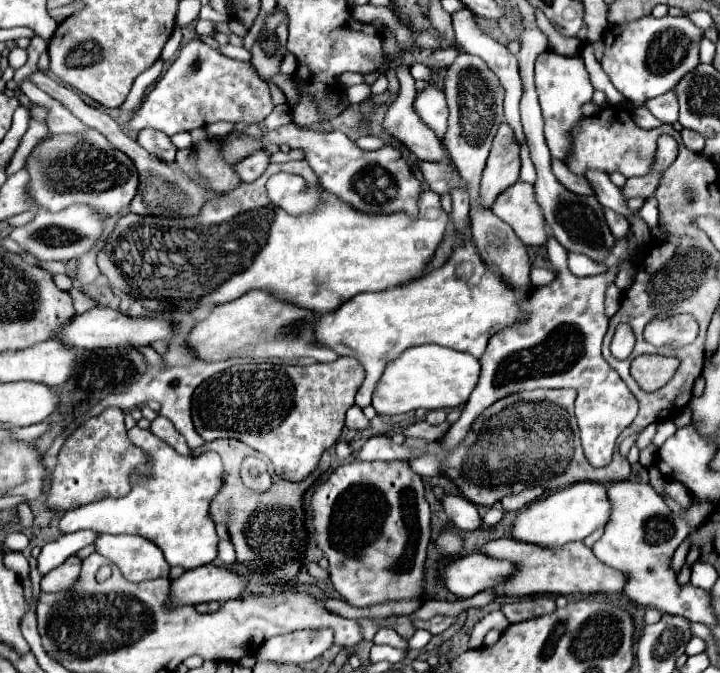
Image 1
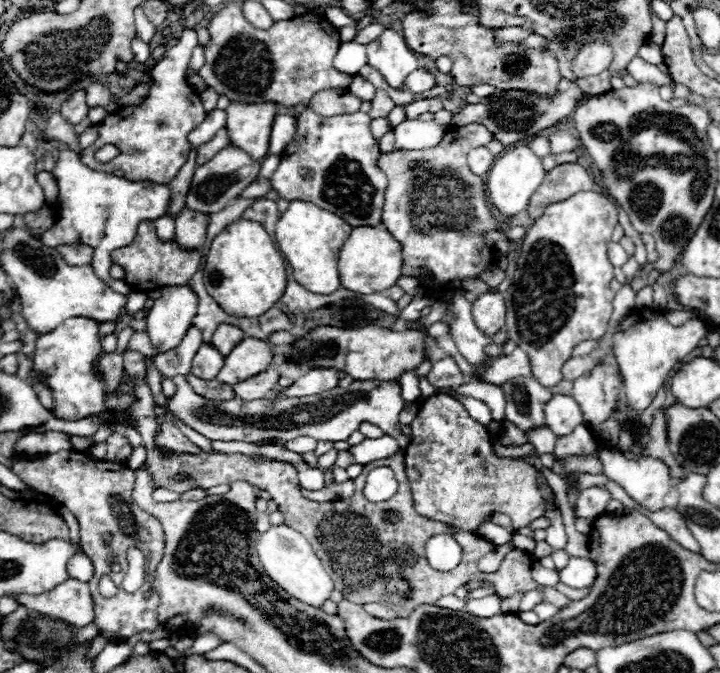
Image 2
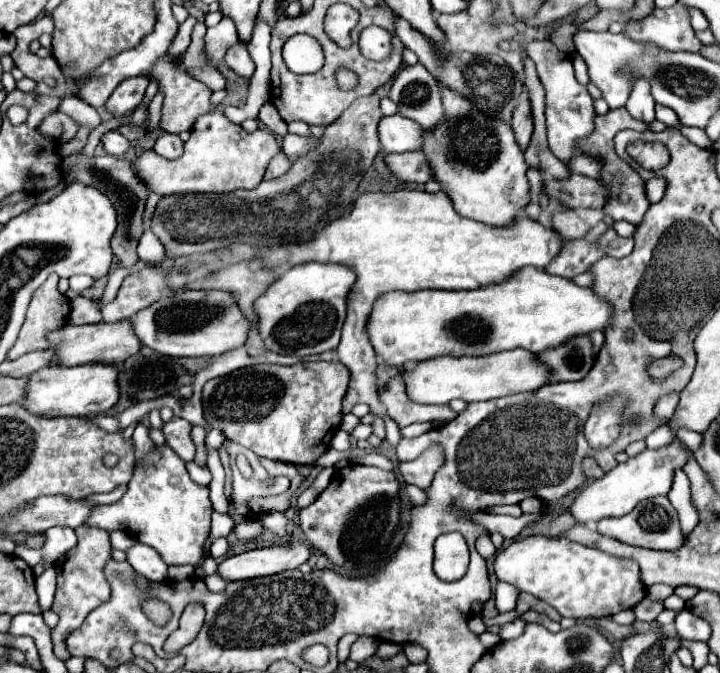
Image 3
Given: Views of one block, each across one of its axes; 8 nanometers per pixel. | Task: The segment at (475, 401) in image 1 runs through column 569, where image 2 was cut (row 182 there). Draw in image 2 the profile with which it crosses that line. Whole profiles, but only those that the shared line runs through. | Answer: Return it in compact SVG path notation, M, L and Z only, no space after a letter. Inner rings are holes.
M306 108L296 116L296 132L280 156L278 170L270 176L270 186L286 200L312 200L344 216L348 224L380 224L386 174L378 168L380 148L370 132L370 116L364 112L348 116L320 116Z

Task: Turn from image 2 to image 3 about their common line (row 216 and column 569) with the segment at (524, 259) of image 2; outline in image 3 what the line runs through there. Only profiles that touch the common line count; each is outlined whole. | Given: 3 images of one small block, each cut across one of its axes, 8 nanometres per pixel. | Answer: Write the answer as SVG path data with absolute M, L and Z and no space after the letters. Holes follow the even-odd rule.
M526 536L526 538L514 540L506 550L502 550L496 556L494 572L496 572L498 580L514 584L516 588L520 588L520 592L528 592L528 594L548 602L562 616L574 618L574 620L614 616L620 610L634 608L646 596L646 586L640 580L640 570L634 560L612 556L598 548L588 548L588 546L576 544L564 536Z

